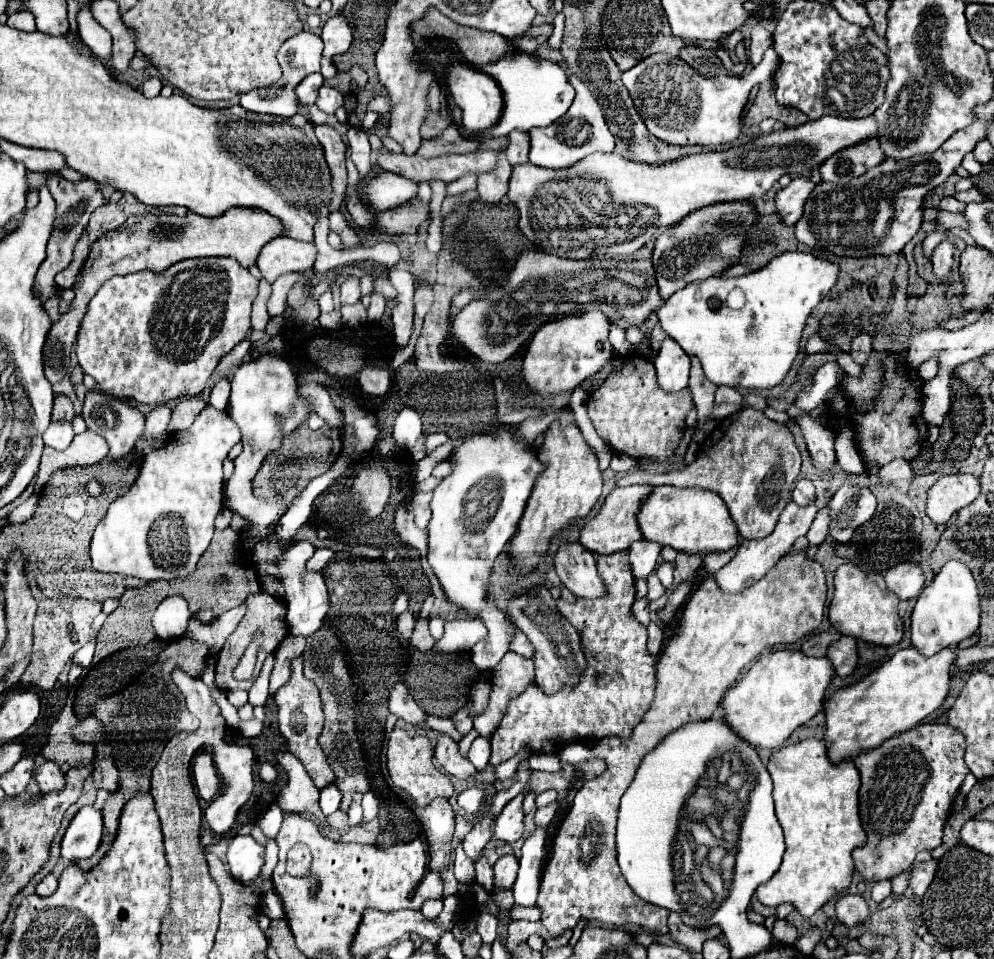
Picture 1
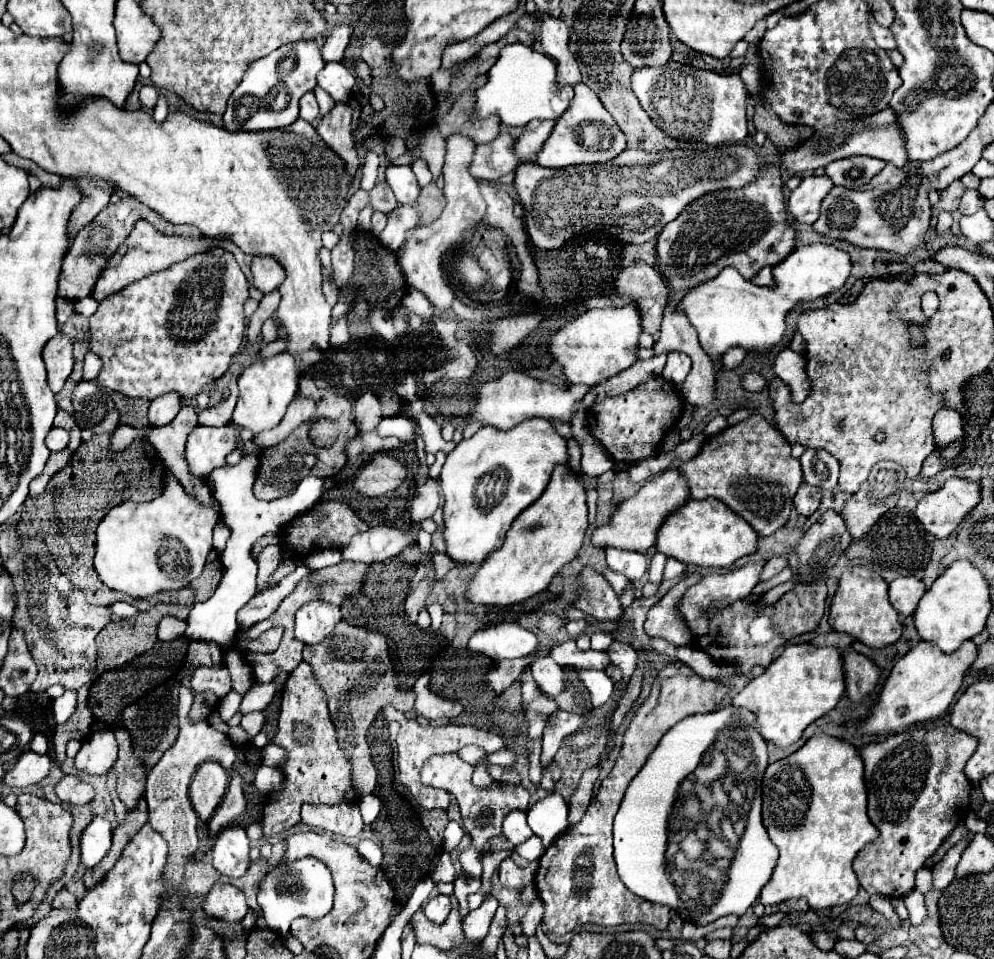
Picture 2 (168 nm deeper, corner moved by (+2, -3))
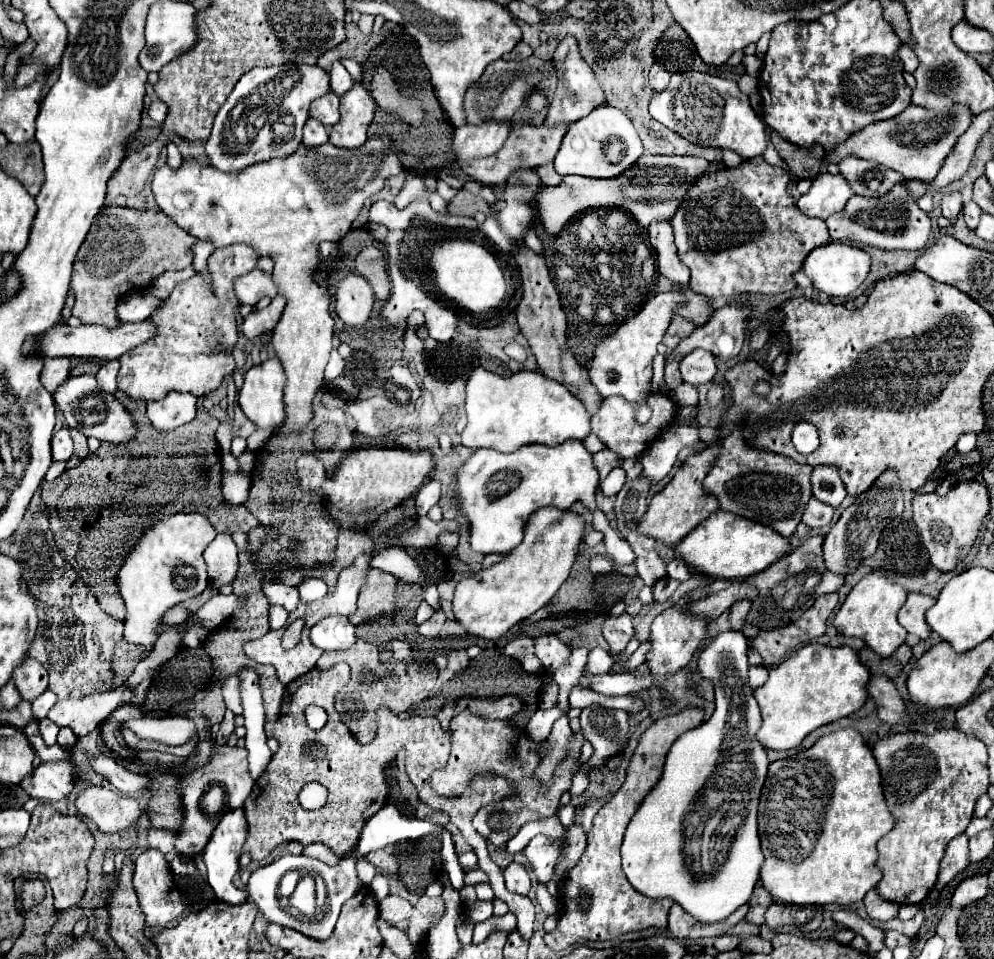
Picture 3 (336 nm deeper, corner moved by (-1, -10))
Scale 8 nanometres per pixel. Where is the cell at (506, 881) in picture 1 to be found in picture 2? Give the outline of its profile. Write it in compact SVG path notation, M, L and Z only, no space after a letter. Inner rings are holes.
M510 856L502 860L498 874L500 874L500 882L506 888L526 888L534 884L534 874L538 870L538 862L530 862L526 868L518 866Z

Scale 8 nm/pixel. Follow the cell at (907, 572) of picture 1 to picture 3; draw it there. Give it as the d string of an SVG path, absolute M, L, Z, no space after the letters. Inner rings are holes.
M909 593L907 597L907 603L903 605L901 613L899 613L899 623L915 637L919 639L927 639L931 629L927 627L927 621L925 621L925 611L929 607L935 605L935 599L933 597L927 597L927 595L919 595L919 593Z

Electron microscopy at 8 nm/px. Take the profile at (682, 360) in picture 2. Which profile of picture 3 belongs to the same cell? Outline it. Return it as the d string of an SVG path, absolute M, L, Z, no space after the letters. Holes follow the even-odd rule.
M695 349L681 361L683 381L691 383L695 387L709 383L715 377L715 373L717 373L715 357L705 349Z

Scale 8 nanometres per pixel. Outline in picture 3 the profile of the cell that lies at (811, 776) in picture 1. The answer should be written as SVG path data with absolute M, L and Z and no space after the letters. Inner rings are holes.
M839 729L835 733L823 735L811 749L801 751L793 755L791 759L779 759L769 765L769 773L765 779L765 785L761 789L761 801L759 801L759 839L761 839L761 851L765 857L765 863L761 867L761 881L765 891L771 895L775 903L781 905L827 905L827 903L837 903L837 905L851 905L857 903L865 897L867 891L871 891L879 879L881 871L877 869L877 841L887 835L893 829L893 815L883 801L883 789L881 789L881 775L879 775L879 765L871 753L871 749L865 745L861 733L857 729Z

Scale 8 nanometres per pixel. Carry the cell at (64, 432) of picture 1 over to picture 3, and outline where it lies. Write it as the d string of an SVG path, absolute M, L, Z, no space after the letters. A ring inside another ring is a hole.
M61 427L59 431L53 433L51 451L53 451L53 461L67 461L73 455L73 441L69 437L67 427Z

